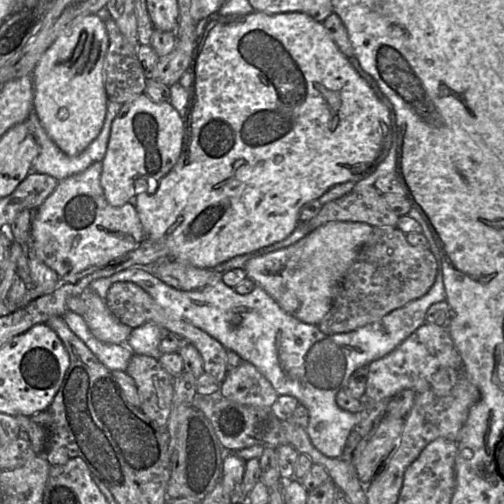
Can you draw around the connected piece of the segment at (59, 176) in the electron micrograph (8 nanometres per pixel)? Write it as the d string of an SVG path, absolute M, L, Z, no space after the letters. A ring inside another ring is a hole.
M108 101L107 110L103 126L98 136L88 145L88 147L77 156L67 156L59 147L49 138L45 129L41 125L37 114L34 110L29 112L29 116L25 121L28 129L33 134L38 146L39 154L33 162L32 172L39 174L47 174L55 178L57 181L62 181L72 175L85 171L90 165L95 162L101 162L106 153L107 144L110 136L112 121L121 109L121 104L117 102Z

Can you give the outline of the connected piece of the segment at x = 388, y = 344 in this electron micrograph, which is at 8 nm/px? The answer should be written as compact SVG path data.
M411 208L408 216L415 219L422 228L422 233L428 241L428 247L435 257L437 263L437 275L435 282L430 290L422 297L412 300L405 306L397 308L380 320L365 325L361 328L350 332L336 333L332 335L324 334L317 325L304 323L294 316L286 313L277 302L259 285L256 285L253 291L246 295L237 293L234 288L227 286L222 275L229 270L242 268L252 257L269 253L275 250L286 248L295 244L307 234L310 228L307 221L299 222L296 229L284 240L269 245L255 253L235 256L219 265L212 270L218 273L219 279L201 289L193 291L182 291L167 285L155 275L147 271L147 266L133 266L118 272L110 277L100 278L90 284L90 288L103 300L106 299L109 288L116 282L132 282L147 292L155 302L161 306L167 314L173 314L174 318L190 322L192 325L205 331L207 334L218 340L227 350L236 352L242 361L253 364L272 384L273 388L280 395L289 395L295 397L301 405L304 405L309 412L309 423L306 428L307 435L313 446L328 458L341 458L346 446L348 437L358 422L358 415L341 409L336 403L336 395L346 388L350 376L359 368L368 366L371 362L385 357L396 349L406 338L415 332L426 322L426 312L428 308L437 302L446 299L442 274L442 259L439 249L433 239L433 236L418 210Z

